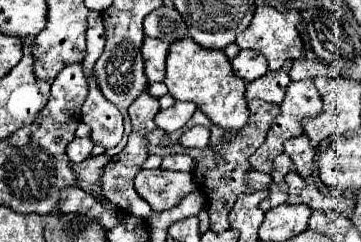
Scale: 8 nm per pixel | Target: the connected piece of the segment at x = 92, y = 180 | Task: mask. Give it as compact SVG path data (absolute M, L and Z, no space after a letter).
M90 156L90 160L82 162L82 164L74 164L74 170L78 172L78 184L82 190L92 192L98 198L104 198L100 194L102 188L98 188L98 178L102 176L102 168L108 164L108 156Z

